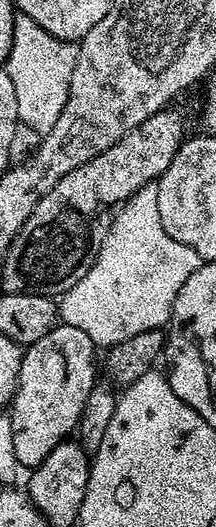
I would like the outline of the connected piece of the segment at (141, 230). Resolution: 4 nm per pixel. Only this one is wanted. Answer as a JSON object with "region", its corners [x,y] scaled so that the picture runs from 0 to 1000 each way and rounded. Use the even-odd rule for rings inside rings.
{"region":[[[681,351],[588,380],[491,444],[444,503],[296,560],[315,581],[477,598],[565,639],[745,622],[769,596],[810,588],[824,554],[926,505],[912,480],[769,440],[722,357]]]}

